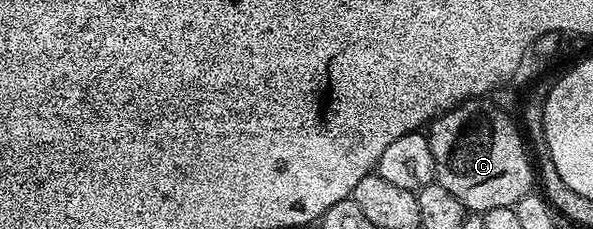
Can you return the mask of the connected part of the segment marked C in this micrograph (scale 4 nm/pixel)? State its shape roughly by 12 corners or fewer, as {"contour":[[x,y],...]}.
{"contour":[[485,97],[428,126],[436,180],[470,212],[514,207],[536,170]]}

